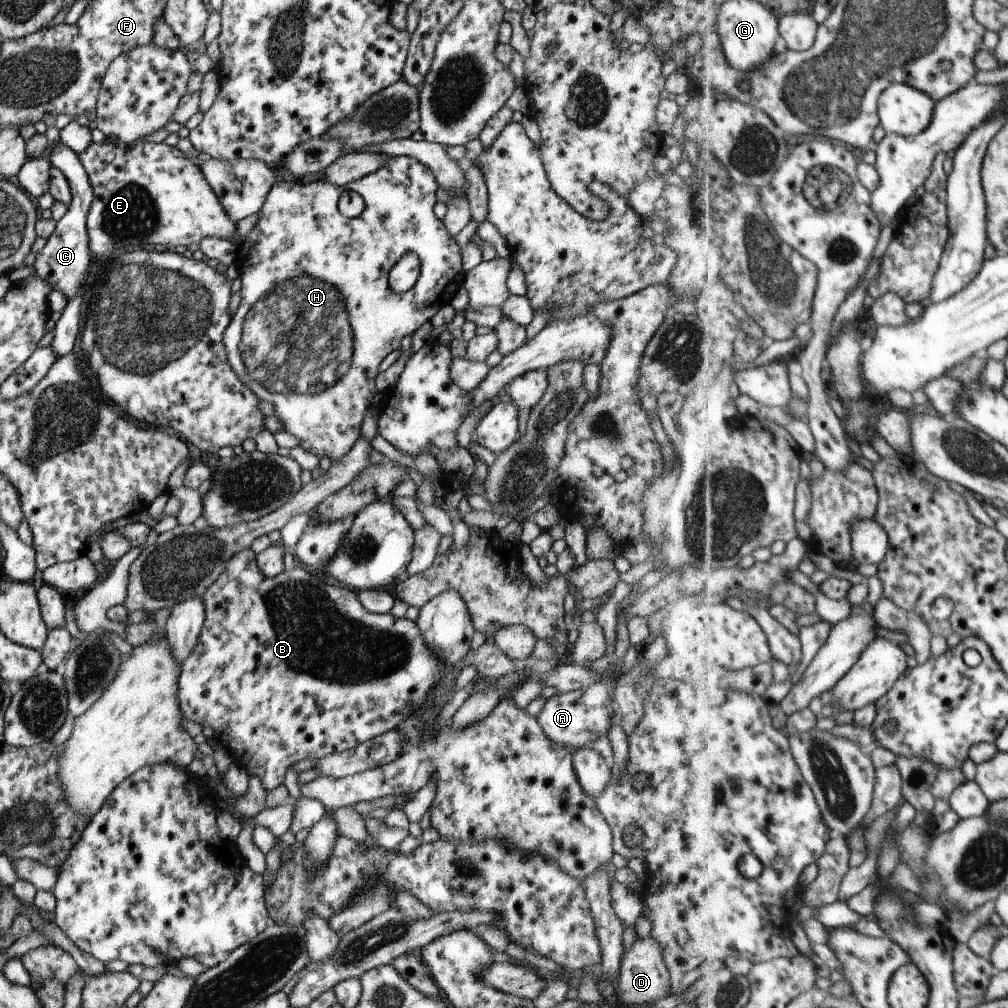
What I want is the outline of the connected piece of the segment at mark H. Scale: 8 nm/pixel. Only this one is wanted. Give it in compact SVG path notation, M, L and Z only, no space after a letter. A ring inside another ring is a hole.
M401 155L391 157L391 160L387 160L387 164L383 164L379 170L375 170L375 172L359 180L347 183L345 186L333 186L321 176L305 184L299 183L299 180L296 179L292 180L280 176L277 180L275 179L269 192L267 192L267 196L265 196L265 202L257 213L257 223L247 234L247 237L237 245L235 264L239 272L239 282L241 282L241 299L222 336L223 346L227 354L227 364L231 366L231 370L241 381L241 384L247 386L258 399L271 402L272 414L281 422L281 428L291 436L295 436L299 440L299 446L305 452L311 452L317 458L325 456L331 461L337 460L355 444L359 438L359 428L361 428L363 415L369 410L369 402L371 402L373 394L377 393L375 376L378 374L379 362L389 352L399 349L401 338L413 334L425 322L430 322L441 306L449 304L452 294L455 294L455 290L462 285L464 273L459 246L453 237L447 234L442 220L435 218L435 214L433 214L433 206L439 199L436 192L437 188L435 176L431 174L431 170L427 166L423 166L414 158ZM343 190L356 192L363 199L365 208L358 217L345 218L341 216L337 208L337 201ZM407 252L413 252L419 258L419 264L421 264L419 276L409 290L395 293L389 288L387 274L393 264Z

